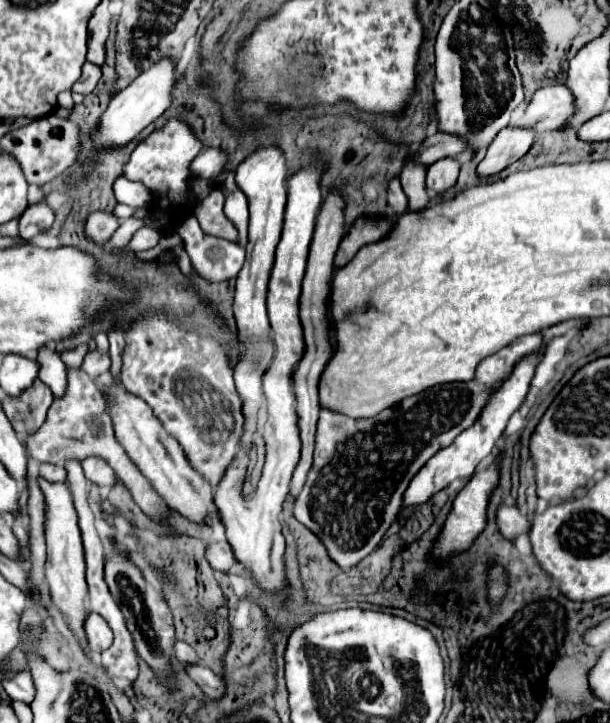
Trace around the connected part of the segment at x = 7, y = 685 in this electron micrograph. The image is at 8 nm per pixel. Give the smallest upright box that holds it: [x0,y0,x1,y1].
[2,670,34,704]

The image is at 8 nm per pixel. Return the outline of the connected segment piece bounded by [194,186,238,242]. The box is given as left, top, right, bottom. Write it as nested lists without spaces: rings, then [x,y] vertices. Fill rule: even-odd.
[[[214,186],[212,194],[208,198],[204,198],[196,208],[194,208],[194,216],[198,218],[202,230],[206,234],[218,236],[218,238],[226,238],[226,240],[236,240],[238,232],[232,226],[232,222],[224,216],[222,212],[224,208],[224,194],[220,192],[218,186]]]

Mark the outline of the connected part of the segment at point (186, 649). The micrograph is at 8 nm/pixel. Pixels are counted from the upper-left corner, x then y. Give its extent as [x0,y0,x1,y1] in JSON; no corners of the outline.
[174,640,198,664]

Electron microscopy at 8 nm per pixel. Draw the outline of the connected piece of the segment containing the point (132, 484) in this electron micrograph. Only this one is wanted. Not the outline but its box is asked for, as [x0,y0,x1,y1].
[24,368,166,518]

